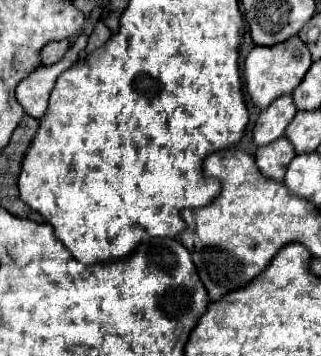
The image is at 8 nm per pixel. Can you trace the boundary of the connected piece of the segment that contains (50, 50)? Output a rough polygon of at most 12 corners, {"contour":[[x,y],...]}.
{"contour":[[70,40],[46,44],[42,64],[58,62],[72,46]]}

